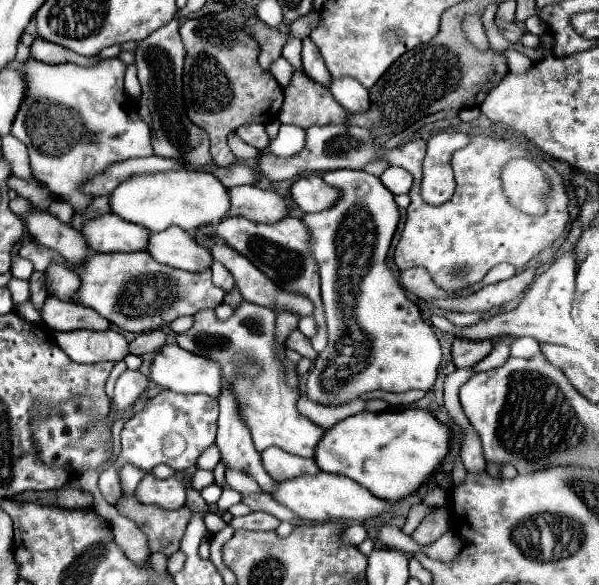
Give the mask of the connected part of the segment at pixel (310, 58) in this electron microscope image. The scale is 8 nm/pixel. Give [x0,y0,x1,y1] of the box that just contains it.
[302,36,330,86]

